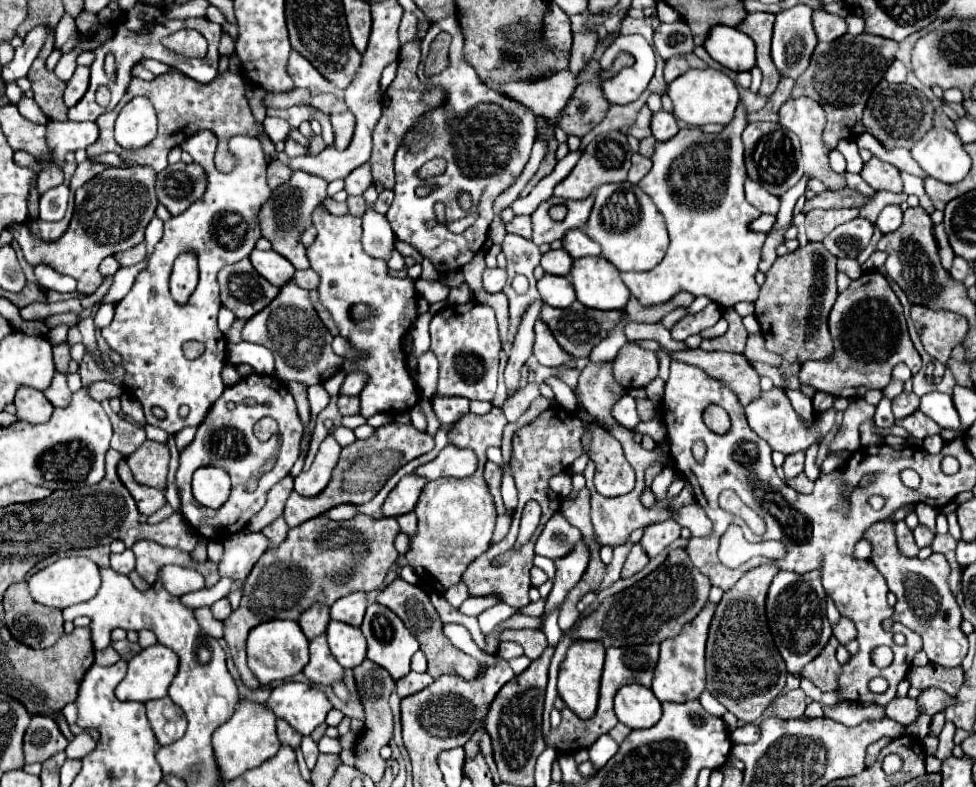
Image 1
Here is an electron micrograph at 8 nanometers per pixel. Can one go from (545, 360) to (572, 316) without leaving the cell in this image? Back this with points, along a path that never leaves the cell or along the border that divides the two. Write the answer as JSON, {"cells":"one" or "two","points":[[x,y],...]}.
{"cells":"two","points":[[539,319],[542,319],[547,324],[547,327],[550,327],[558,344],[572,356]]}

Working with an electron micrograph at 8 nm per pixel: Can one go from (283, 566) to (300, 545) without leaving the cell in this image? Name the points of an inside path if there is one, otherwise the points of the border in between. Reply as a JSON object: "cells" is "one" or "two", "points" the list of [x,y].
{"cells":"one","points":[[290,563]]}

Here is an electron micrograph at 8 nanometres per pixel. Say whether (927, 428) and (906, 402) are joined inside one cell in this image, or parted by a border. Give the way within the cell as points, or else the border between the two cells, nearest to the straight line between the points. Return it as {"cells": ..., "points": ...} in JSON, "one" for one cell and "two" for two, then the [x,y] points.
{"cells":"two","points":[[896,420],[902,420],[902,418],[906,418],[906,416],[910,416],[910,414],[914,414],[914,412],[917,412],[920,409]]}

